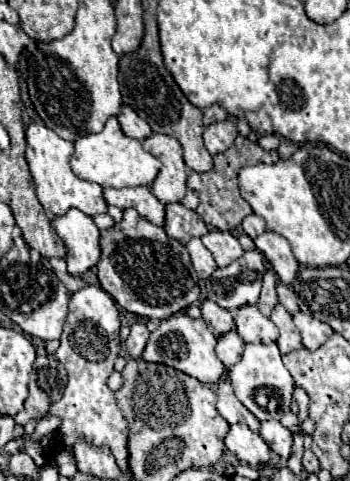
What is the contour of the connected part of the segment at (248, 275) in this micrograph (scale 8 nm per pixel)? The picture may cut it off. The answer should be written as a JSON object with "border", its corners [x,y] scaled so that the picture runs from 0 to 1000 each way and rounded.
{"border":[[[703,522],[686,543],[606,568],[600,584],[589,584],[594,622],[611,622],[651,647],[674,647],[691,634],[731,634],[760,563],[749,526]]]}

